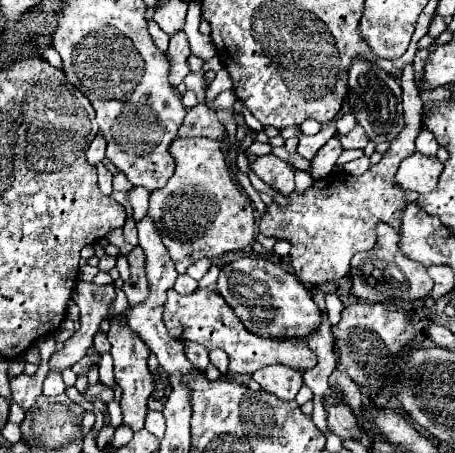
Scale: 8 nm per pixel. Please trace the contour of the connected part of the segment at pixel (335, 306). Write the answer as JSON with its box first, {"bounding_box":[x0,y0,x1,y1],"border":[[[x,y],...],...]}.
{"bounding_box":[325,294,343,324],"border":[[[327,294],[325,300],[327,300],[327,310],[329,310],[329,322],[335,324],[339,320],[341,310],[343,310],[343,302],[341,302],[341,298],[337,294]]]}

